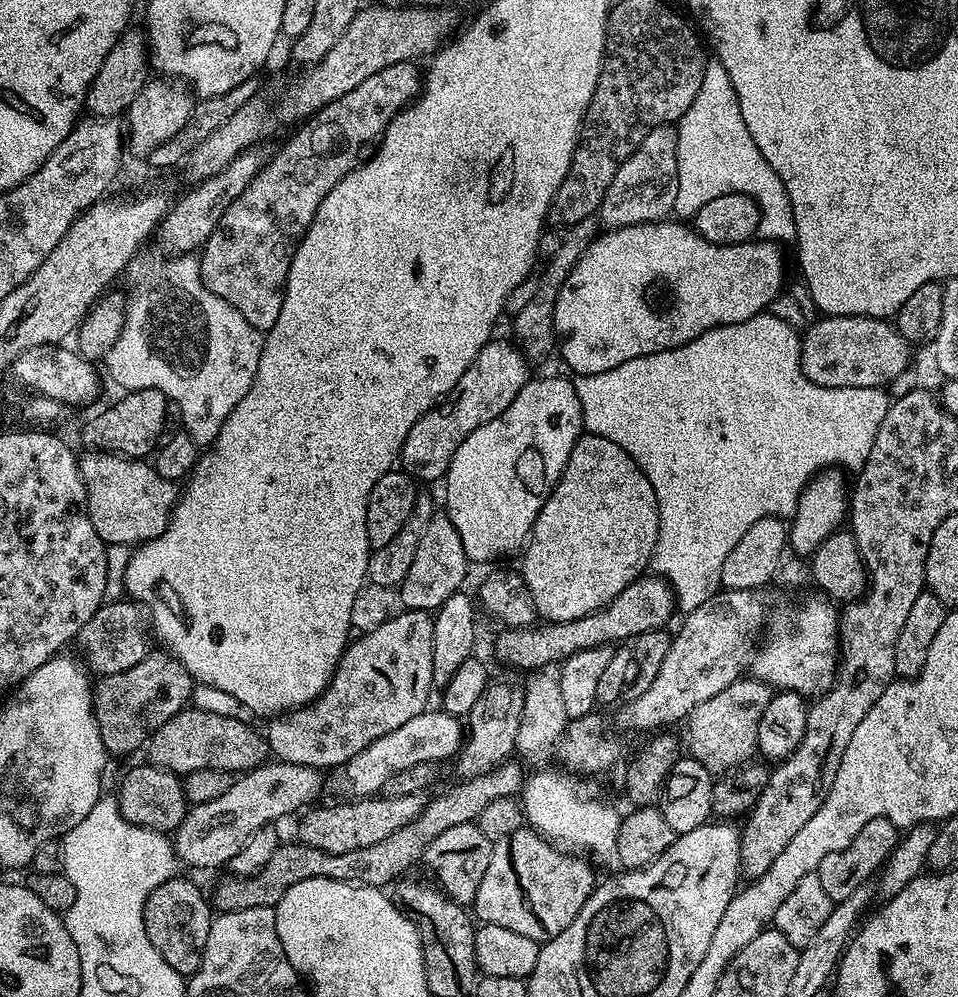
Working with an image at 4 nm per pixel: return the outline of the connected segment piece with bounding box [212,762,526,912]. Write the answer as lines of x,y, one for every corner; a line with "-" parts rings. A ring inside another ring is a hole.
505,762
491,772
480,776
469,776
454,788
448,789
441,796
425,803
420,812
402,826
390,838
382,838
382,842
374,842
374,846
362,846
362,850
346,850
346,854
330,854
326,850
318,850
314,846
306,846
299,842
281,843
274,850
274,858
258,870
254,876
226,876
212,894
213,905
220,912
240,912
242,909
273,907
290,890
290,886
298,886
298,882
306,882
306,878
330,878
347,884
362,884
366,888
387,889
387,884
399,881
412,863
419,861
424,855
426,846
450,830
450,826
462,826
479,821
482,810
494,802
494,798
516,796
524,787
526,772
513,762

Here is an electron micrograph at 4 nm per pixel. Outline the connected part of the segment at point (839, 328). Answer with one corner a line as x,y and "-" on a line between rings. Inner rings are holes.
824,316
807,325
800,342
802,374
827,388
884,388
908,368
910,345
879,316

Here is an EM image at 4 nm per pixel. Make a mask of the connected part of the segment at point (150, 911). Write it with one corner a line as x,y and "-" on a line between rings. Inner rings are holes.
177,874
171,880
162,882
148,895
144,903
144,925
154,950
158,950
158,954
162,954
166,963
173,970
178,970
180,976
187,978
198,970
200,954
210,934
214,912
209,897
200,893
194,881
183,880
182,876

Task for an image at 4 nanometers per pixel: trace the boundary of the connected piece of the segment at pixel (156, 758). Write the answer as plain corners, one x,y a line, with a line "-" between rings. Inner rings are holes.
185,706
174,718
167,720
152,733
147,745
147,763
167,772
187,774
194,770
213,768
229,774
251,771
269,759
268,741
244,720
236,716
223,716
220,712
207,712
204,708

